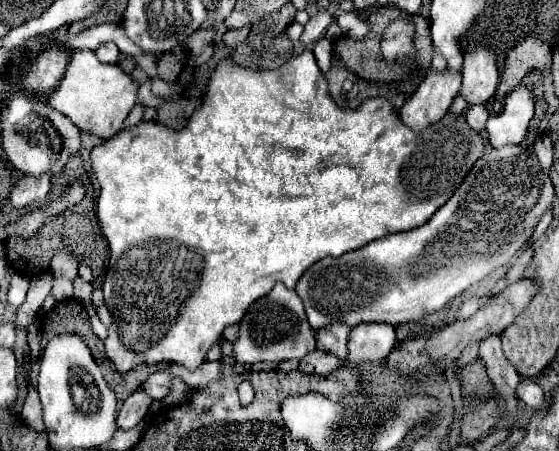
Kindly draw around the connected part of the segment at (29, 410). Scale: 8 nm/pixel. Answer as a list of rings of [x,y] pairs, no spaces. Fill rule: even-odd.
[[[28,385],[28,397],[24,401],[22,407],[22,419],[26,421],[28,427],[36,429],[36,431],[44,431],[44,421],[42,421],[42,405],[38,401],[38,393],[32,385]]]

